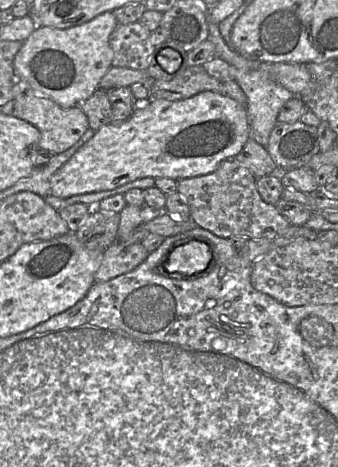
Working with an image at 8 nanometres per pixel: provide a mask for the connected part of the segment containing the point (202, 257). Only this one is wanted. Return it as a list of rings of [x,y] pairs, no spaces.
[[[191,240],[183,245],[173,248],[164,258],[162,265],[171,273],[180,273],[183,275],[204,275],[203,272],[210,265],[213,266],[213,252],[207,242],[201,240]]]

